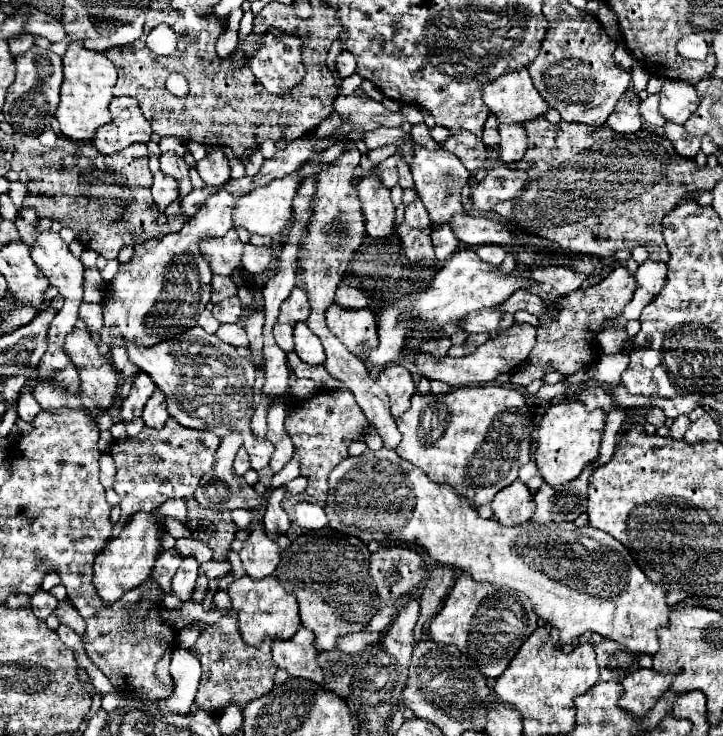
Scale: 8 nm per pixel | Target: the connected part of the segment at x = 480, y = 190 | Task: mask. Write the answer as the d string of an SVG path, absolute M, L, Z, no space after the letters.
M505 165L493 167L483 181L477 183L477 187L471 193L473 209L479 213L493 211L493 207L501 201L513 199L525 185L527 175L523 171L501 171Z

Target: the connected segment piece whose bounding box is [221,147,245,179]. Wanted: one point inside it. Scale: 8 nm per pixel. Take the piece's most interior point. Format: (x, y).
(237, 168)

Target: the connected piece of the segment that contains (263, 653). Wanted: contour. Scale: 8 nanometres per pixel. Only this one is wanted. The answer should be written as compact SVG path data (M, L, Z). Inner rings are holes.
M223 617L215 625L205 627L197 643L189 649L189 653L193 653L203 665L203 675L201 675L195 703L199 705L199 709L215 717L219 717L225 711L225 707L233 701L239 707L245 707L249 701L273 689L273 675L277 667L271 659L271 639L263 641L257 647L247 645L241 639L237 619L233 617Z

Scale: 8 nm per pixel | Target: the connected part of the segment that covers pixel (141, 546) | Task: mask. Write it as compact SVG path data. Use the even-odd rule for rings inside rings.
M135 513L129 523L121 529L121 533L107 541L105 549L97 555L97 561L93 565L93 583L97 587L99 597L105 603L117 601L125 591L145 583L145 579L151 577L153 563L161 553L161 537L167 533L167 529L157 521L153 513Z

